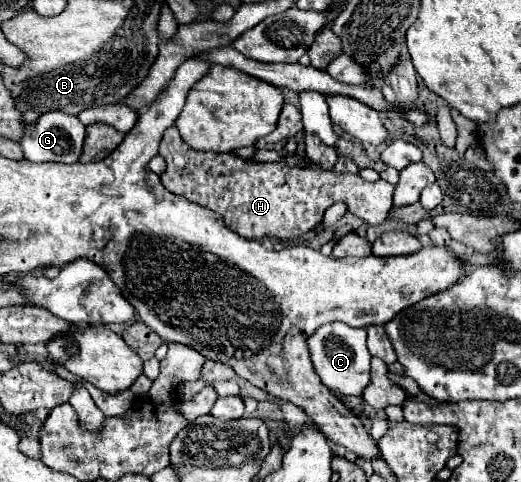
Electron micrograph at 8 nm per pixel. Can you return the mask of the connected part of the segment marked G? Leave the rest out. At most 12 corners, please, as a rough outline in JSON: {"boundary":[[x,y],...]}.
{"boundary":[[47,112],[19,140],[31,162],[73,164],[85,126],[77,116]]}

